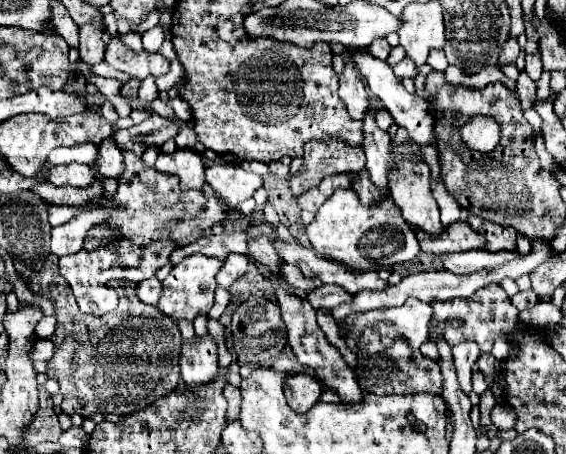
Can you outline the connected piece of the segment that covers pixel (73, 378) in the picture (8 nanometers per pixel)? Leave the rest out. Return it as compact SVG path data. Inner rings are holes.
M49 255L43 269L29 279L31 293L51 299L55 307L57 327L49 337L55 345L55 353L47 361L45 375L59 383L63 413L77 413L81 417L89 417L91 413L125 415L145 409L177 387L181 377L179 353L183 341L177 321L171 321L171 317L157 307L139 301L133 293L135 285L129 281L115 281L115 289L119 289L119 305L113 313L103 317L83 315L63 281L65 279L59 277L55 255Z

